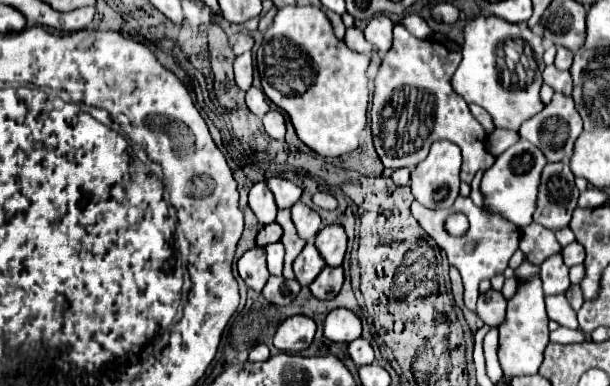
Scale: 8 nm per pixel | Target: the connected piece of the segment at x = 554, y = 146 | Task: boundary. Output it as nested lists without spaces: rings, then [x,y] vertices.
[[[554,93],[552,101],[538,115],[534,115],[530,121],[526,121],[526,125],[520,127],[520,137],[528,139],[532,145],[542,149],[548,163],[568,161],[574,153],[574,141],[578,139],[580,133],[582,133],[582,119],[574,107],[574,99],[568,95],[562,95],[562,93]]]

